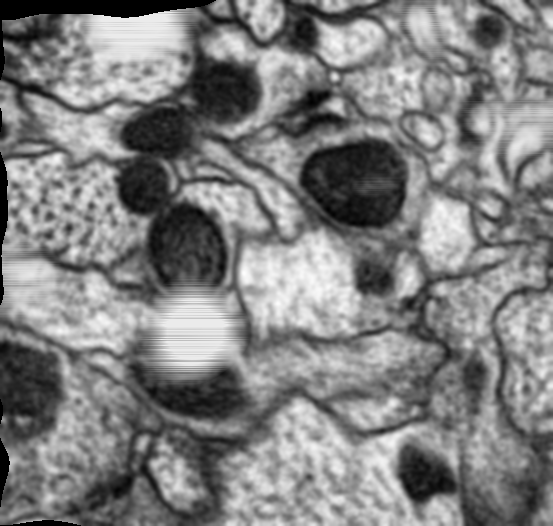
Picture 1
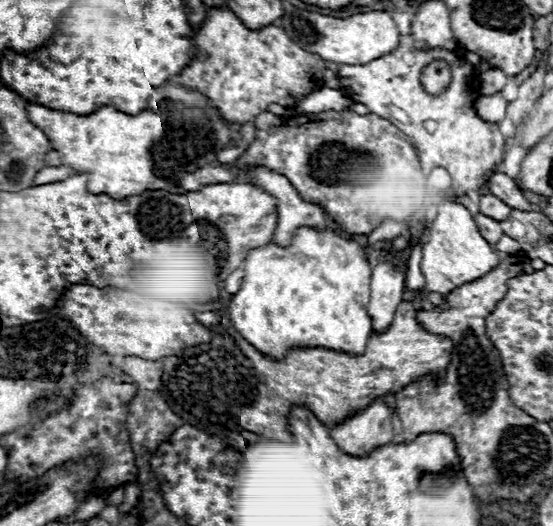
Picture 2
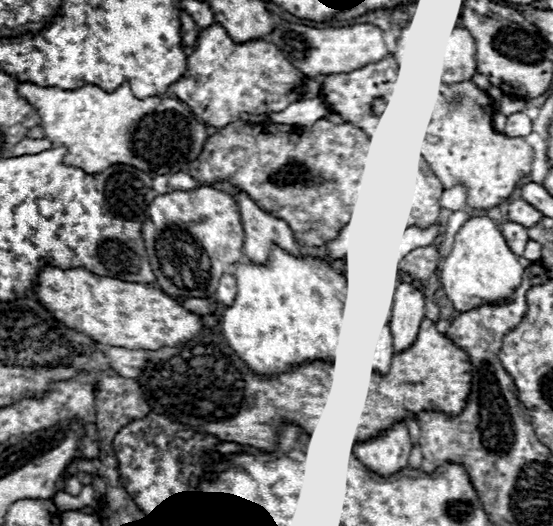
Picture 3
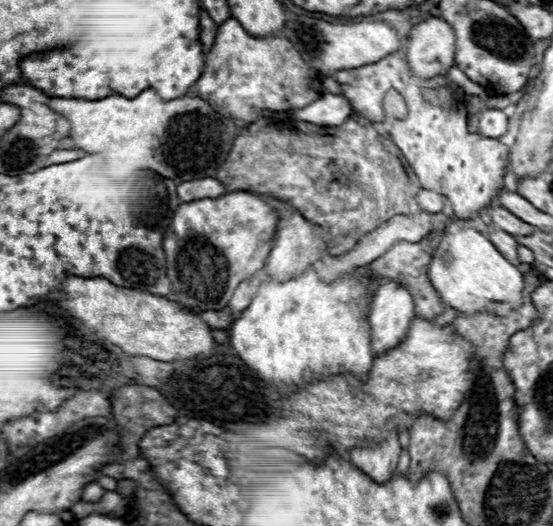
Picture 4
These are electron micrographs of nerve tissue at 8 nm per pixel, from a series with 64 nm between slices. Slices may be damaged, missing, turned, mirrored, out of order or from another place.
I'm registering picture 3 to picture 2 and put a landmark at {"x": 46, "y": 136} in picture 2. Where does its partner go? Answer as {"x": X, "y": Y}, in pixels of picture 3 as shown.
{"x": 26, "y": 112}

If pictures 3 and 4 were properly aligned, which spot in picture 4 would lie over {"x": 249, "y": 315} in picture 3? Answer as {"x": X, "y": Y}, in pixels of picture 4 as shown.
{"x": 257, "y": 326}

